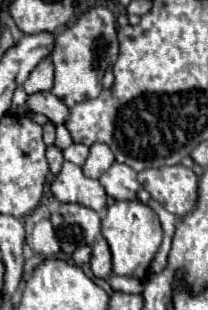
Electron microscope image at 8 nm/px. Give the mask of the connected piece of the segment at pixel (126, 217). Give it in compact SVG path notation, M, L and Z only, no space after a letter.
M116 201L108 207L102 219L102 235L112 251L112 271L116 275L132 275L138 279L148 277L148 267L162 243L162 225L158 215L140 201Z

